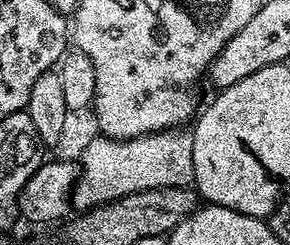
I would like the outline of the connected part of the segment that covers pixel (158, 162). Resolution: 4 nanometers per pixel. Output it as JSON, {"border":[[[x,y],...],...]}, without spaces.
{"border":[[[178,127],[123,141],[98,136],[81,155],[71,203],[79,211],[93,209],[139,191],[189,185],[193,173],[193,136],[188,130]]]}

